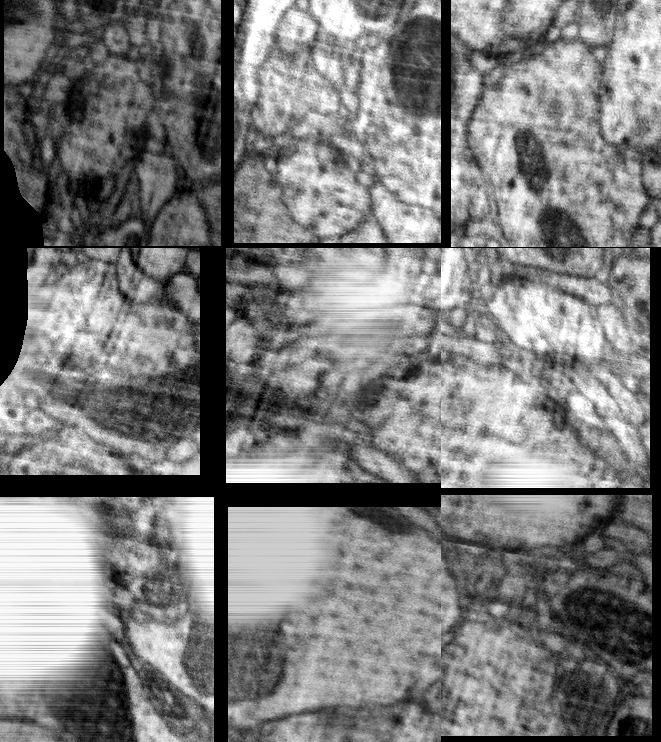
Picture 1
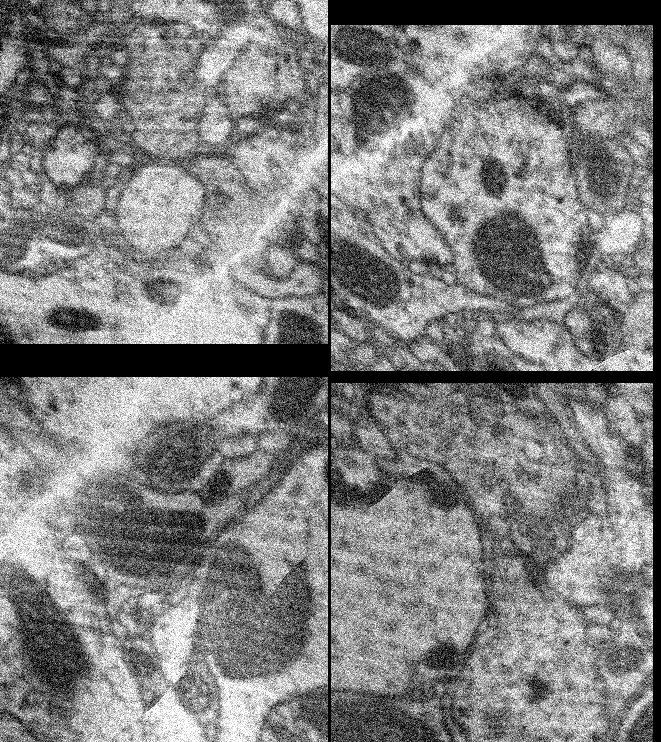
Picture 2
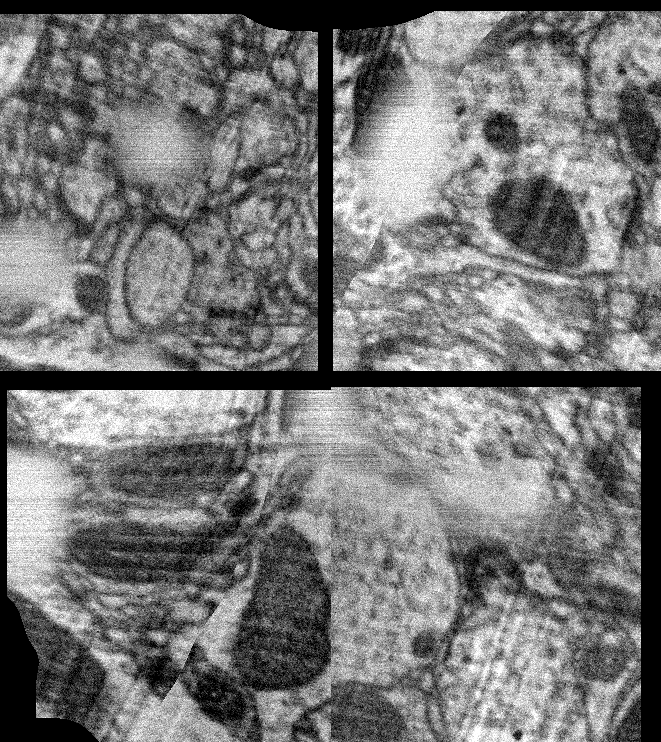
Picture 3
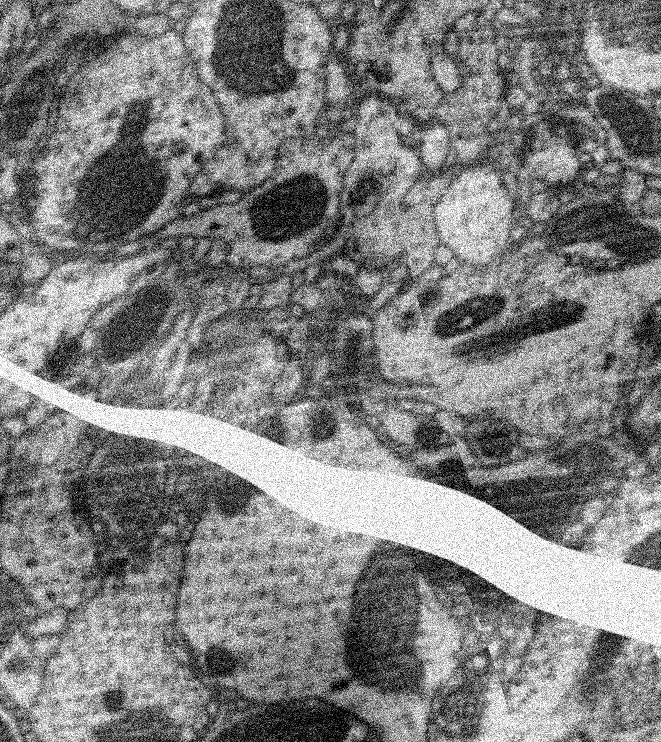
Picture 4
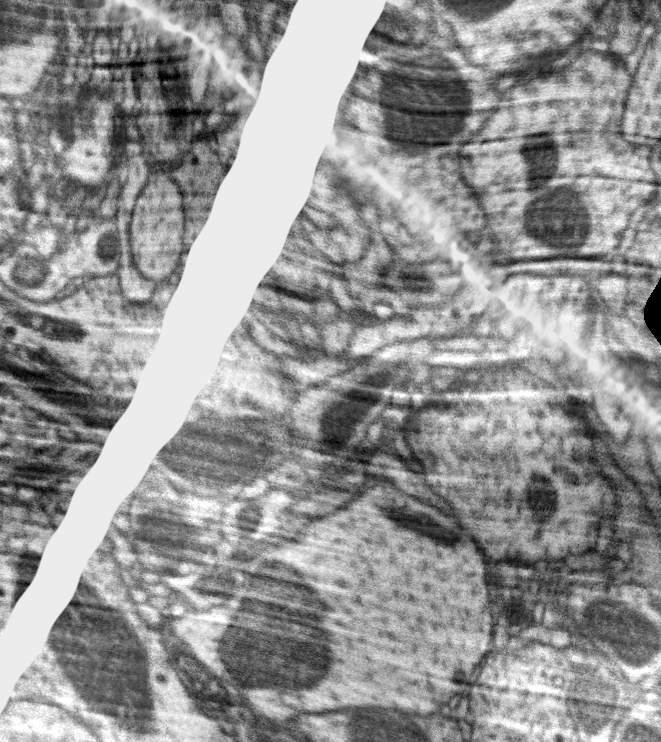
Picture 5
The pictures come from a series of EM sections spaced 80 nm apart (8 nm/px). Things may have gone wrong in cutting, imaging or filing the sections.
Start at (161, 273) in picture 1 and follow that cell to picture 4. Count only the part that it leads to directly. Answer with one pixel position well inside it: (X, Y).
(472, 218)

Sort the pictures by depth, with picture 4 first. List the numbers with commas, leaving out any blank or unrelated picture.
4, 2, 3, 5, 1

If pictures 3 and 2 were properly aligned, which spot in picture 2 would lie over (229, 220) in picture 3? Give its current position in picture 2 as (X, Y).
(242, 160)

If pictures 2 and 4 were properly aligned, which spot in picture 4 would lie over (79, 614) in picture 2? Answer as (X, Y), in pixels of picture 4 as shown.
(565, 647)

